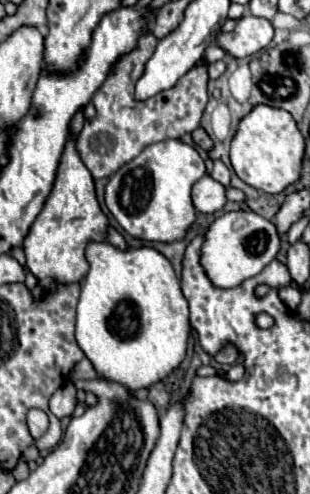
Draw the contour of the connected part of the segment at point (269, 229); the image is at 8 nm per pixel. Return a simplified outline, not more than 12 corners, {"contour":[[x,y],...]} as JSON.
{"contour":[[223,213],[205,233],[201,263],[231,289],[275,259],[273,221]]}

